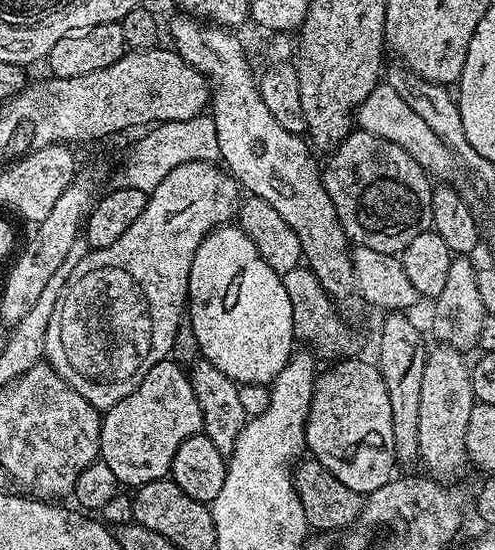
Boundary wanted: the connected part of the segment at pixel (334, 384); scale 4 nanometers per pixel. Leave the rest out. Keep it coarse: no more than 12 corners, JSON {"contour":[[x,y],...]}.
{"contour":[[379,366],[316,377],[304,438],[362,497],[397,466]]}

